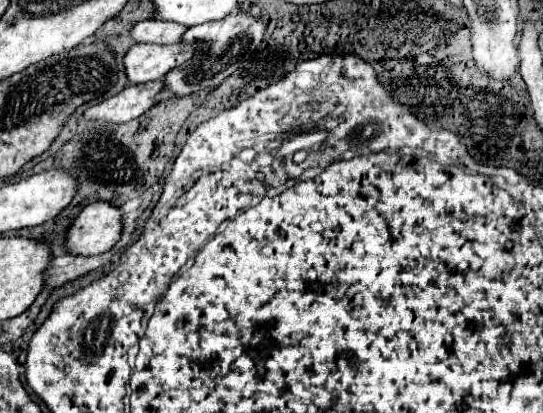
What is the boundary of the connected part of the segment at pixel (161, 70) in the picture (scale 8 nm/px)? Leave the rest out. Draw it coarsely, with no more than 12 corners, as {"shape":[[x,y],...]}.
{"shape":[[135,44],[123,60],[133,84],[161,80],[197,44]]}

